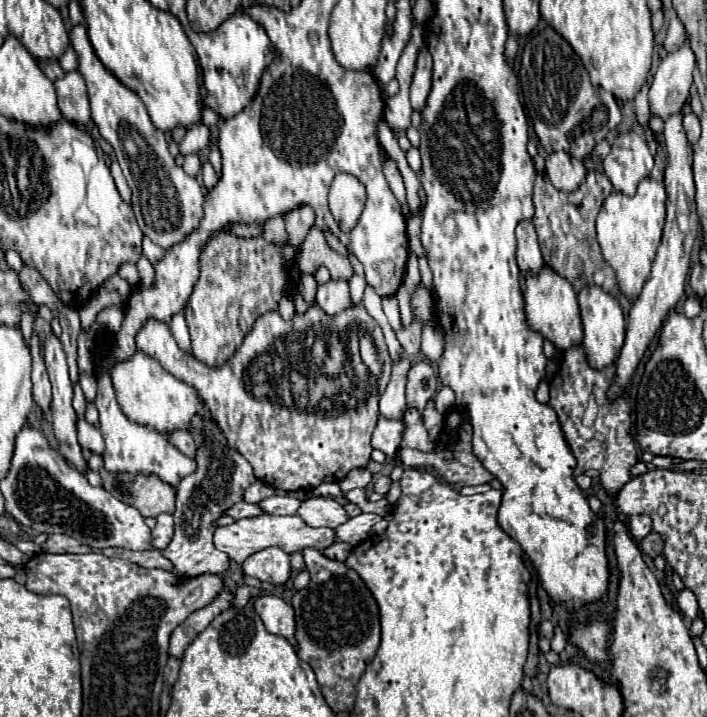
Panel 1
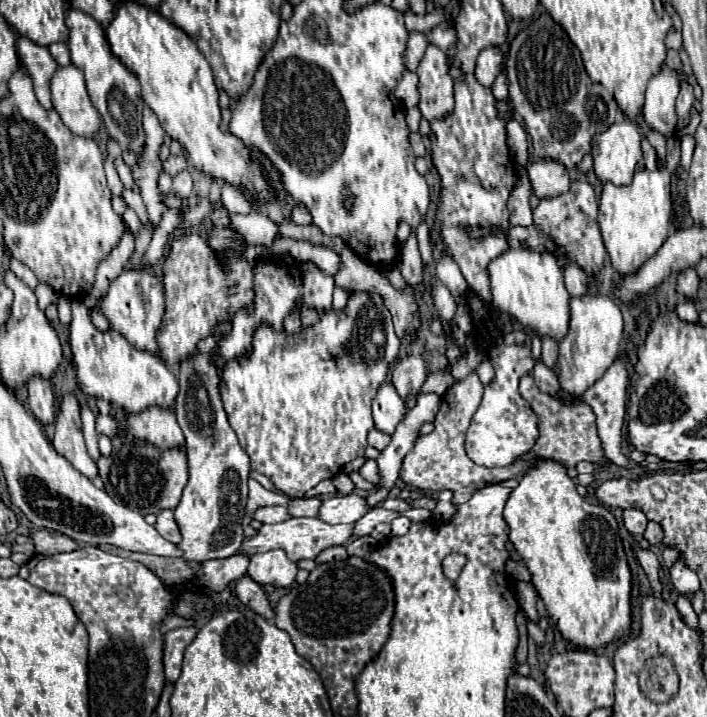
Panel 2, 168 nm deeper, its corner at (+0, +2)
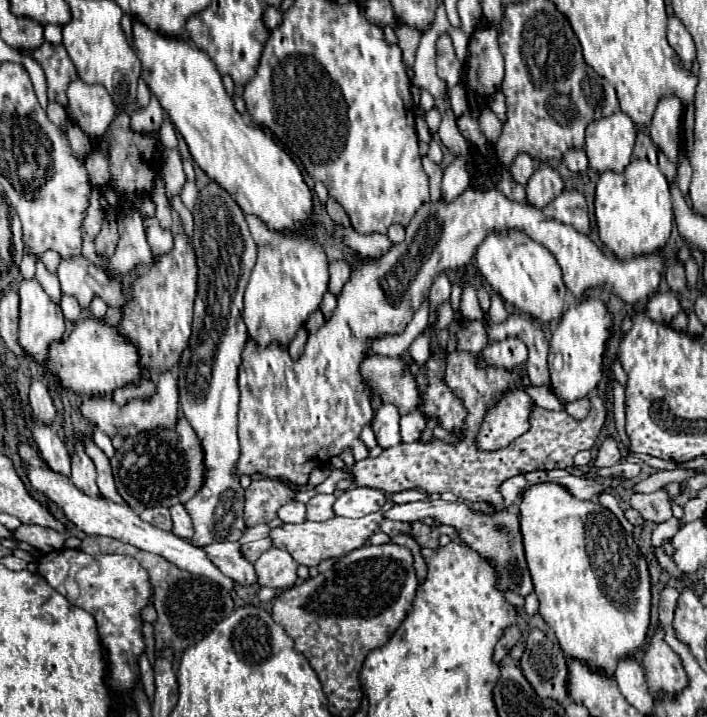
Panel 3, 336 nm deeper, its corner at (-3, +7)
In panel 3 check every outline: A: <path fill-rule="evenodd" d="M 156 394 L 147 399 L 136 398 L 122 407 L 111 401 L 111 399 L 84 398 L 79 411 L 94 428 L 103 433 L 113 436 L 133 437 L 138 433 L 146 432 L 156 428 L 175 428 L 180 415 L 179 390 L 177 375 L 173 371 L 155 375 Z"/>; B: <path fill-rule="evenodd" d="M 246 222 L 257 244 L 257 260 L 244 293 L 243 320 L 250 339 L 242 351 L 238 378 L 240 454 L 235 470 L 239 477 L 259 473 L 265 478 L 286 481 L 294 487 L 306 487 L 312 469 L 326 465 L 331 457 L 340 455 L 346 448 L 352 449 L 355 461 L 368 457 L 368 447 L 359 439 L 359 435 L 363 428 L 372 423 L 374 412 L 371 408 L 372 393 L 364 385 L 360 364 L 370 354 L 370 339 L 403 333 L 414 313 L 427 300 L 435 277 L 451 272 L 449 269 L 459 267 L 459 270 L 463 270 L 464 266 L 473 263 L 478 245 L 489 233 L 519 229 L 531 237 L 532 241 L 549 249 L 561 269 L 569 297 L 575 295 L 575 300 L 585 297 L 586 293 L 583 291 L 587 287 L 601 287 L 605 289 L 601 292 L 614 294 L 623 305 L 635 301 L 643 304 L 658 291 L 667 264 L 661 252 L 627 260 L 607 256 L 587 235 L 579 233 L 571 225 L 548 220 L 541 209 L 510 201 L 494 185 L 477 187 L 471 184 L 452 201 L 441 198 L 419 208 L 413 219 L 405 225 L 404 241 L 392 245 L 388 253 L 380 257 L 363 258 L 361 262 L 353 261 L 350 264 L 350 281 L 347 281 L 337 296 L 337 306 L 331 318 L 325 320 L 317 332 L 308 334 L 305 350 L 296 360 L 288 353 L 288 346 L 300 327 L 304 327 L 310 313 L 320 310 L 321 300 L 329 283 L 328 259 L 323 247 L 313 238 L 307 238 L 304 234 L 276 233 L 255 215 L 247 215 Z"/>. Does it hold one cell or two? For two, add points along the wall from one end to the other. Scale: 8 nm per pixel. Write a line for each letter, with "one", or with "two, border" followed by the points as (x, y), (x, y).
A: one
B: two, border (250, 338), (259, 345), (276, 342), (287, 348)

